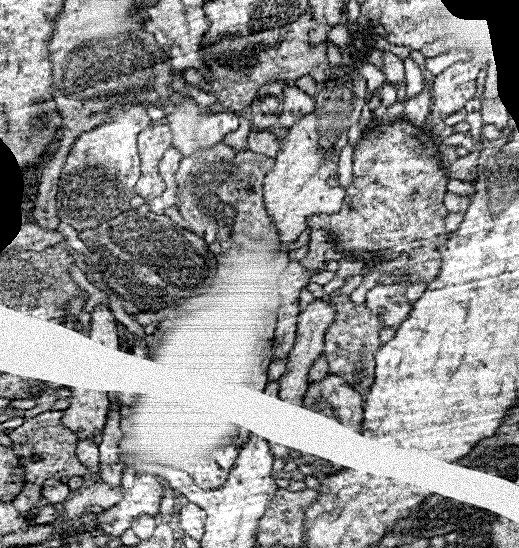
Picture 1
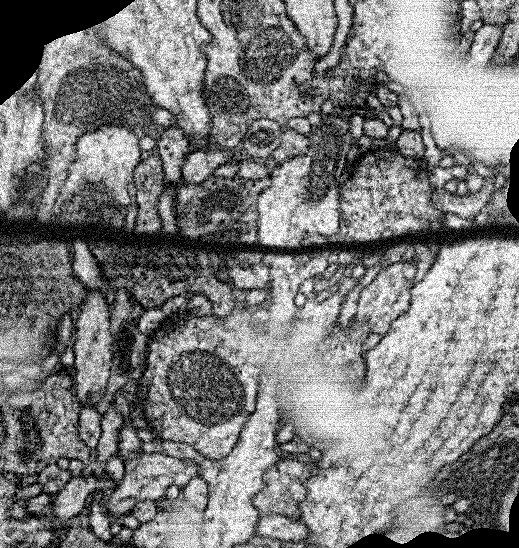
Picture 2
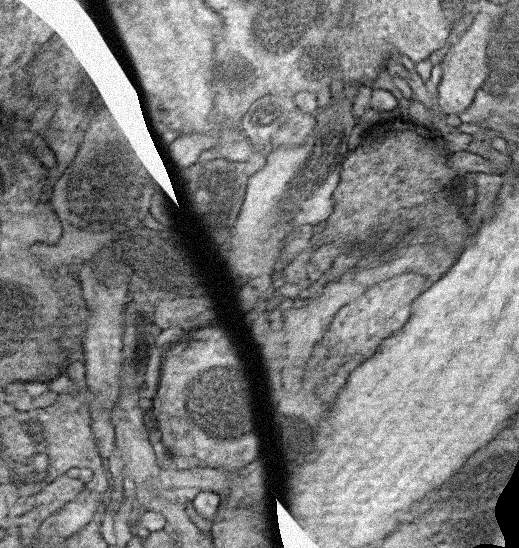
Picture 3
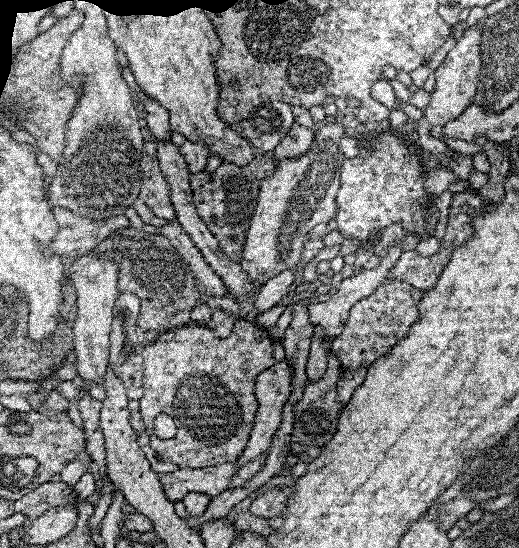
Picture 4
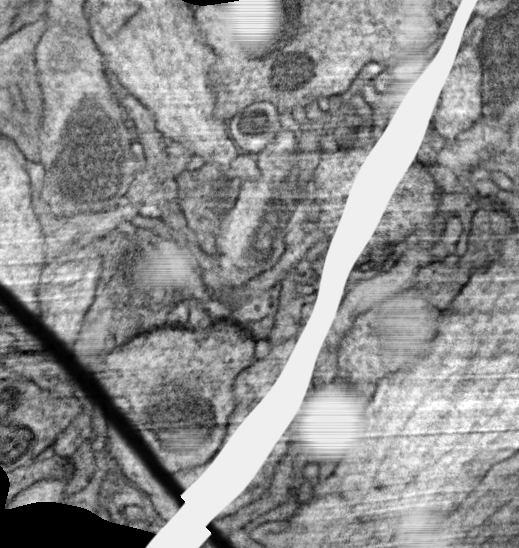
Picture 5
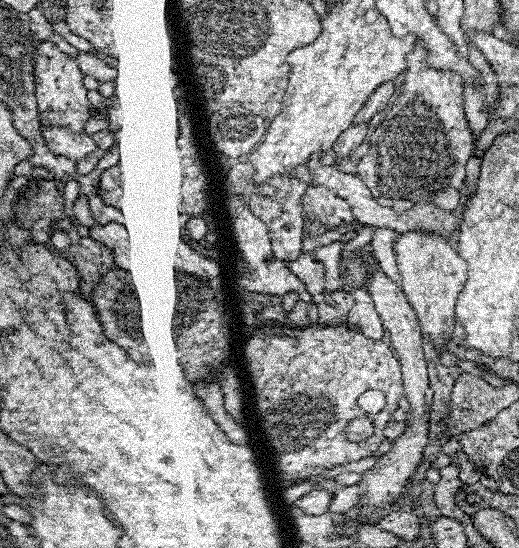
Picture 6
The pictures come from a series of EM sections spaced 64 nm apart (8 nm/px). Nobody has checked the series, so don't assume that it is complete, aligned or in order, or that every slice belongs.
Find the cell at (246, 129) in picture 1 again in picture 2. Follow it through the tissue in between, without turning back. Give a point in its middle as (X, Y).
(230, 171)

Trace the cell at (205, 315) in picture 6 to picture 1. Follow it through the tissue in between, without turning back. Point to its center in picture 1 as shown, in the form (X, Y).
(388, 303)

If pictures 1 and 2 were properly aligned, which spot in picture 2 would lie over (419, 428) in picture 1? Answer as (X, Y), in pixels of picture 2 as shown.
(414, 427)

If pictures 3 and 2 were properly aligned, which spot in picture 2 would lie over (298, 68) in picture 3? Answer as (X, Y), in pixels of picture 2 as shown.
(289, 96)

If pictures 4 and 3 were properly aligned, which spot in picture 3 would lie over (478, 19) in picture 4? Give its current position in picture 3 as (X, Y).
(481, 13)

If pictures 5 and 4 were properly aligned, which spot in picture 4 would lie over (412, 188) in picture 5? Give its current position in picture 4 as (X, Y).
(398, 173)

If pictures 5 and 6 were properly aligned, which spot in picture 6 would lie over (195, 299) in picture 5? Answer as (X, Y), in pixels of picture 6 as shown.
(297, 302)

